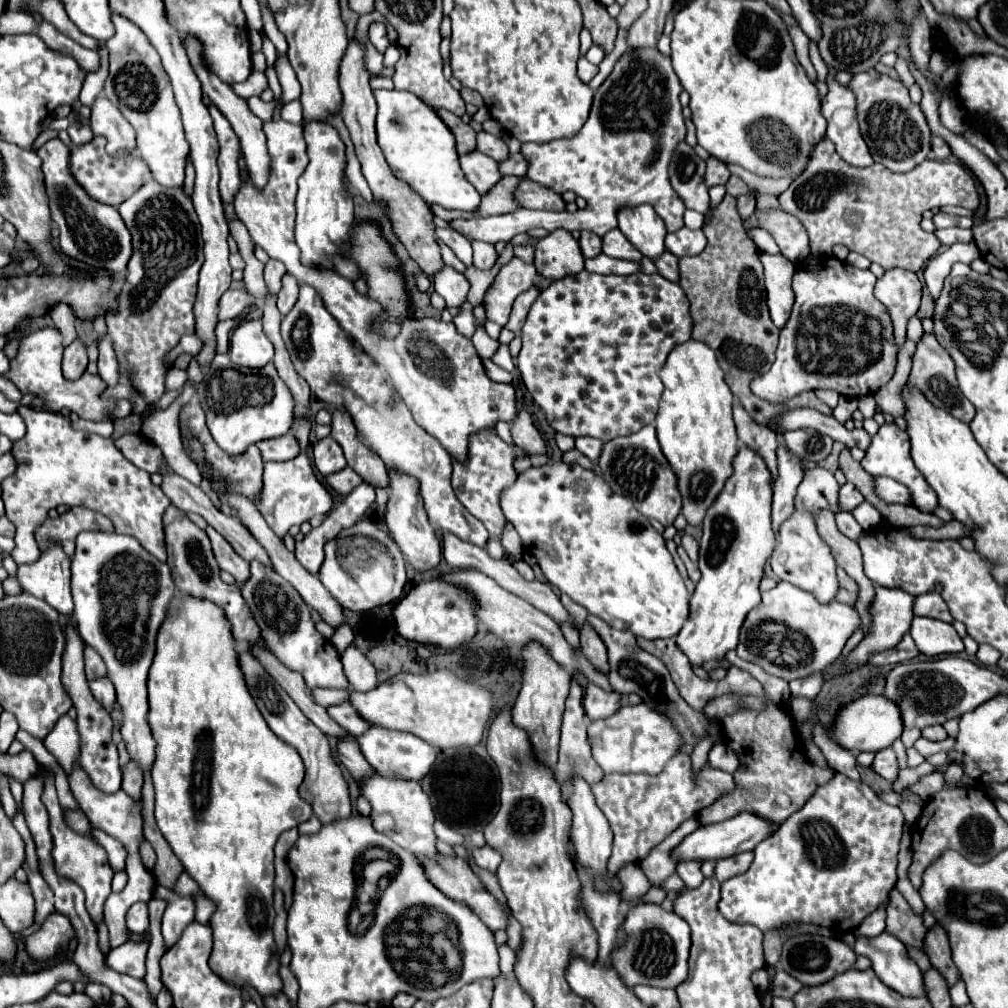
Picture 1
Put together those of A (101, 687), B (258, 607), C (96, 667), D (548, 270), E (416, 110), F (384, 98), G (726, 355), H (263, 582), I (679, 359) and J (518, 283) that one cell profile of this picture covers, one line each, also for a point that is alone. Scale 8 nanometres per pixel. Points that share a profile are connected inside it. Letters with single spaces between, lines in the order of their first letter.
A
B H
C
D
E F
G
I
J

